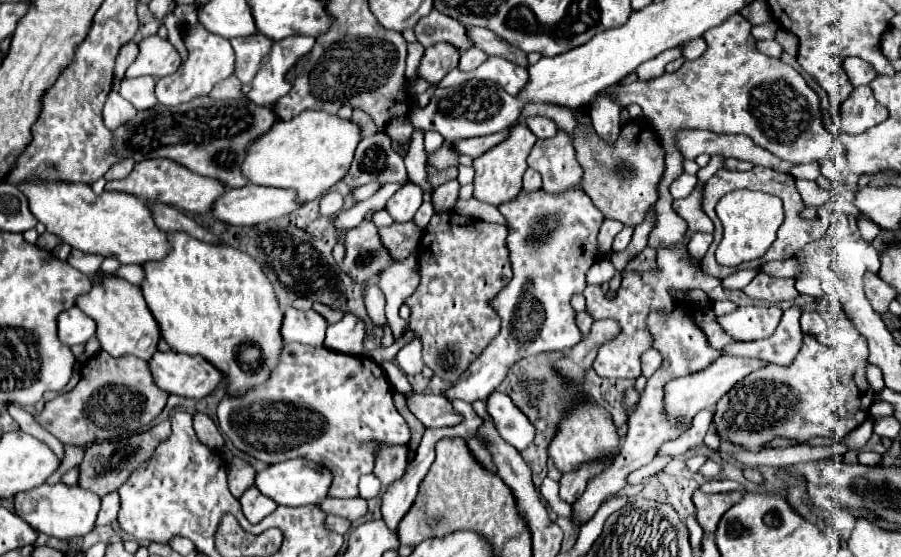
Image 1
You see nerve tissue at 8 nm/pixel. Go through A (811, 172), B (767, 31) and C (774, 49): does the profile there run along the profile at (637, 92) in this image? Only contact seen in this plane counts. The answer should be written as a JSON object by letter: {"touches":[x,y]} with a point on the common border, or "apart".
{"A":{"touches":[806,163]},"B":{"touches":[752,36]},"C":{"touches":[765,53]}}

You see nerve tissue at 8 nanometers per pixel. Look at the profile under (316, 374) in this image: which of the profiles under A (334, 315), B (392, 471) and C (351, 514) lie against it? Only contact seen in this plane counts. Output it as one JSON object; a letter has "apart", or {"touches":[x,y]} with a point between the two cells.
{"A":"apart","B":{"touches":[391,444]},"C":{"touches":[343,498]}}

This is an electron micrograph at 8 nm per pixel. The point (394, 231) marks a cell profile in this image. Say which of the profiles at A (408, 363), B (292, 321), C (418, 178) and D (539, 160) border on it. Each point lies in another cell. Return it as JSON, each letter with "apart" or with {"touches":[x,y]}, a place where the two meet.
{"A":"apart","B":"apart","C":"apart","D":"apart"}

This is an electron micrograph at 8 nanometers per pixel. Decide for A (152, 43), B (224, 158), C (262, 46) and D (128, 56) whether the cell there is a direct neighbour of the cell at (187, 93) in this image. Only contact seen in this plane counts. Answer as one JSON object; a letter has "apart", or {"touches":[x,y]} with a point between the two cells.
{"A":{"touches":[171,73]},"B":{"touches":[183,103]},"C":{"touches":[234,55]},"D":"apart"}

